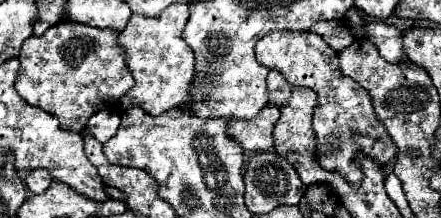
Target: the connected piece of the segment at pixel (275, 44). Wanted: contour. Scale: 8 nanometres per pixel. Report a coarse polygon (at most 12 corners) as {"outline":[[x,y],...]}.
{"outline":[[271,31],[261,65],[317,91],[313,129],[325,169],[363,179],[395,143],[369,93],[307,31]]}

